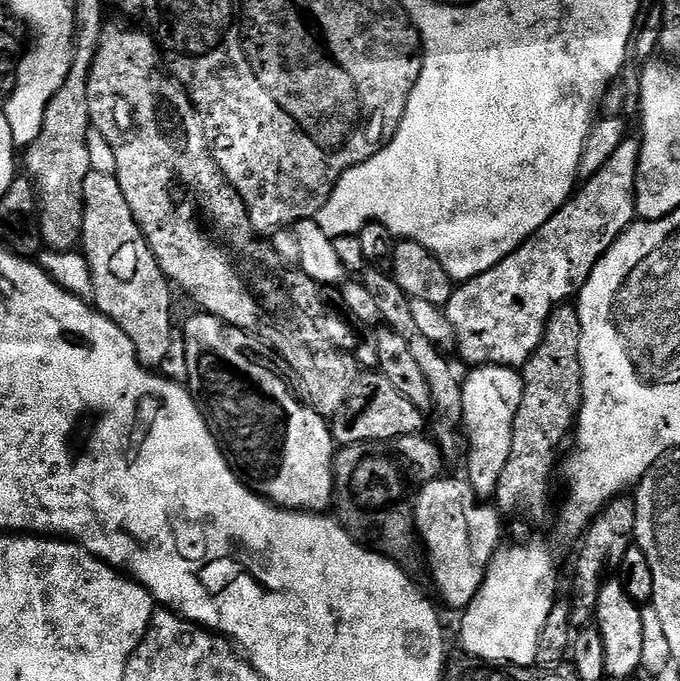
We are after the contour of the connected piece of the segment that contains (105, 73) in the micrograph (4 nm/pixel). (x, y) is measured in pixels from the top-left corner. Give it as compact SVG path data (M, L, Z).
M105 23L104 33L100 35L100 45L96 48L96 57L92 63L92 69L88 72L88 119L91 127L96 128L98 134L102 134L102 138L106 138L110 150L114 150L114 162L116 163L114 175L122 186L122 194L126 194L126 206L130 206L130 214L134 214L134 218L138 222L158 266L163 270L165 278L179 291L181 288L200 307L197 309L201 313L217 316L225 324L241 328L243 332L255 336L260 343L265 344L266 347L275 352L277 357L286 365L289 373L298 381L299 387L306 397L308 407L313 408L319 416L325 418L335 416L346 402L352 389L354 356L351 351L343 352L339 342L324 329L324 300L320 297L321 285L317 284L315 280L311 280L299 267L285 262L272 249L272 245L267 239L259 240L256 237L257 225L248 217L248 211L242 198L234 190L234 186L230 186L230 182L224 177L224 171L218 167L208 151L202 118L197 115L187 92L162 67L162 57L157 49L156 41L149 33L147 36L146 33L139 32L136 28L127 28L124 24Z

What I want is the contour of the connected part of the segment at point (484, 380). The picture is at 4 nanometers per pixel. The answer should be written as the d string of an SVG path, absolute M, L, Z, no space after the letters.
M481 364L473 367L469 376L463 377L462 410L464 411L463 431L468 431L466 444L472 449L468 452L469 486L481 498L495 497L498 478L502 478L502 469L506 458L510 458L510 442L514 430L514 414L524 393L523 375L515 368L503 368L497 364Z

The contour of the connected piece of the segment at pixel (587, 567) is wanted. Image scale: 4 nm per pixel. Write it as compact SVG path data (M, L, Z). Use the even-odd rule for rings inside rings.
M625 494L611 500L599 514L592 519L583 533L584 545L576 556L576 573L572 576L572 628L579 630L589 627L596 619L598 594L602 586L620 567L626 550L636 543L636 502L631 495ZM612 572L612 573L608 573Z

